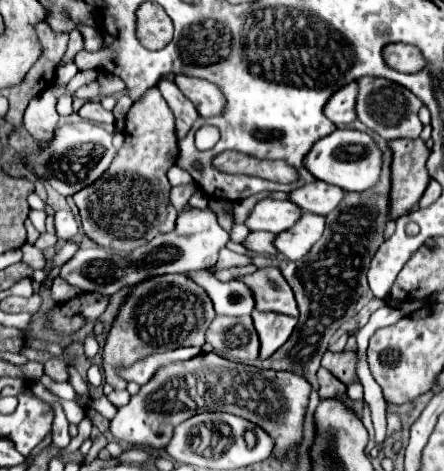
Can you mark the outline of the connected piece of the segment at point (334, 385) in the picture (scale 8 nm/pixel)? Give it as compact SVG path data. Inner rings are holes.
M326 368L318 370L318 384L320 384L320 398L336 398L346 394L346 386L332 374L328 374Z

